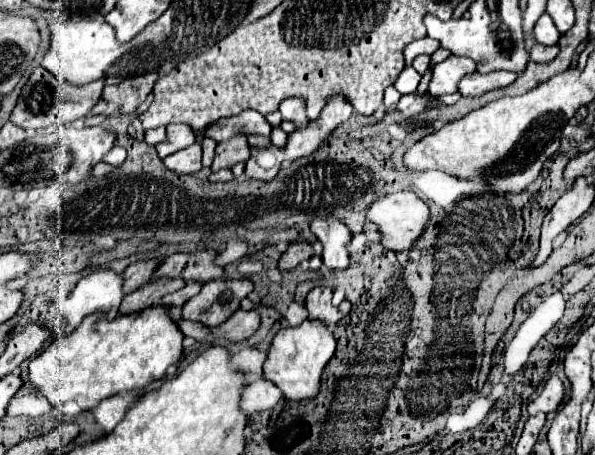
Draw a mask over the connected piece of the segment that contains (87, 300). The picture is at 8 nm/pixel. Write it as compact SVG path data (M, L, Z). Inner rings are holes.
M111 269L95 271L85 275L69 299L63 305L63 315L69 329L75 329L83 317L91 315L97 309L107 313L107 319L115 319L119 305L123 301L123 277Z

